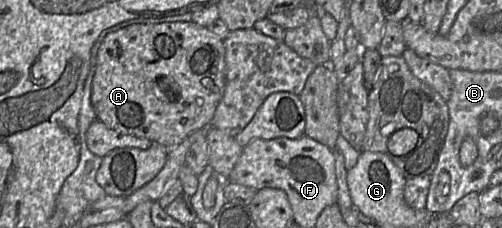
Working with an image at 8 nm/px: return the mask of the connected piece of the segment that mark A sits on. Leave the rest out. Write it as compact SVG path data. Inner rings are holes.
M163 17L132 19L104 30L101 33L101 39L96 55L96 69L93 77L91 94L91 102L97 120L118 133L147 138L151 142L159 143L167 148L173 148L179 145L193 132L205 131L208 127L212 127L211 120L224 94L226 62L223 40L208 30L207 27L192 21L168 22L168 19L163 19Z

